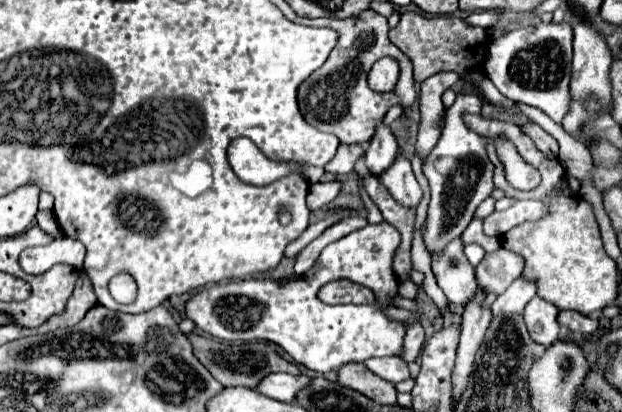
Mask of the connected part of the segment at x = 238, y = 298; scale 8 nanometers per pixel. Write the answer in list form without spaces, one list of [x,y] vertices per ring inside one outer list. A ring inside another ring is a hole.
[[[388,222],[368,224],[366,228],[351,232],[340,240],[333,242],[322,250],[313,267],[300,278],[280,284],[270,278],[250,278],[242,282],[226,282],[218,286],[204,288],[186,304],[186,316],[196,322],[200,330],[212,334],[220,340],[268,340],[278,344],[286,354],[294,358],[296,364],[306,366],[308,370],[328,374],[332,370],[342,368],[348,362],[364,362],[368,358],[380,356],[400,356],[406,336],[406,322],[398,322],[386,316],[386,308],[392,306],[394,298],[398,298],[398,278],[392,268],[392,258],[400,246],[400,234]],[[338,278],[354,278],[354,282],[370,288],[378,300],[382,300],[382,310],[376,304],[342,304],[330,306],[318,300],[318,290],[332,280]]]

